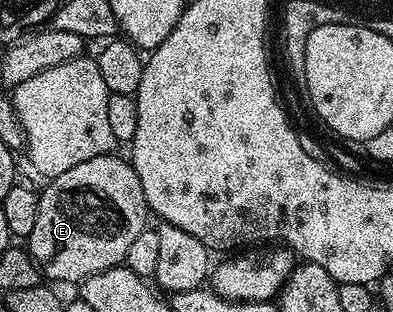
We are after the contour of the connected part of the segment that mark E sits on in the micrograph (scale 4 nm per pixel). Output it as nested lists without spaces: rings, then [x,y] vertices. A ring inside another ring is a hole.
[[[118,154],[88,158],[88,162],[80,162],[76,166],[72,166],[72,170],[64,170],[64,174],[53,177],[47,184],[50,185],[48,185],[46,189],[41,189],[38,198],[36,226],[32,226],[32,234],[28,238],[28,251],[30,257],[38,263],[38,269],[41,270],[43,277],[45,277],[47,281],[63,280],[66,284],[75,283],[74,285],[77,285],[92,274],[100,274],[100,270],[119,267],[126,259],[128,246],[132,246],[133,240],[148,226],[148,220],[146,220],[146,216],[148,217],[148,209],[146,206],[146,199],[144,198],[144,186],[140,186],[140,178],[136,174],[133,163],[126,158],[121,160]]]

